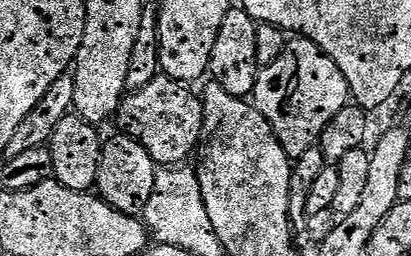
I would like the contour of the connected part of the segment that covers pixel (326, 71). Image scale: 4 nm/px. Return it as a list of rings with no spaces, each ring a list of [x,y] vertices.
[[[306,37],[287,40],[283,53],[276,61],[271,65],[263,65],[259,68],[256,87],[252,94],[254,108],[260,111],[260,115],[264,115],[264,119],[268,119],[276,139],[292,159],[304,155],[304,151],[315,148],[319,144],[324,127],[328,127],[328,123],[332,123],[332,118],[350,100],[350,88],[340,67],[336,67],[336,63],[332,63],[332,59],[328,59],[328,55],[324,51],[320,51],[320,47],[316,47],[316,43],[312,43]]]

